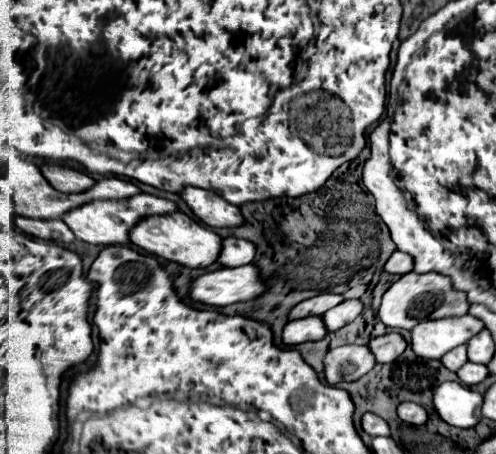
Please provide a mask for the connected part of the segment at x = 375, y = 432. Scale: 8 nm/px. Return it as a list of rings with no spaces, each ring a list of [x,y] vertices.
[[[372,412],[362,416],[362,430],[370,436],[390,436],[388,424],[384,424],[384,420]]]

